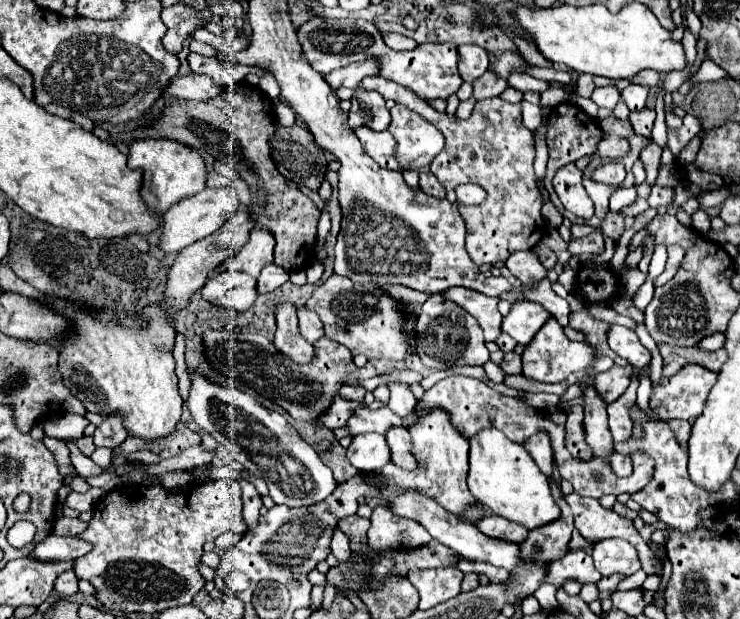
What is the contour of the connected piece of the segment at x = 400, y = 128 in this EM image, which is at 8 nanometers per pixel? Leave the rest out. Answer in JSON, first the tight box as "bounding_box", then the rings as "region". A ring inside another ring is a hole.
{"bounding_box":[388,105,444,171],"region":[[[394,105],[388,131],[396,139],[394,157],[402,171],[428,171],[432,159],[444,147],[444,135],[422,115]]]}

